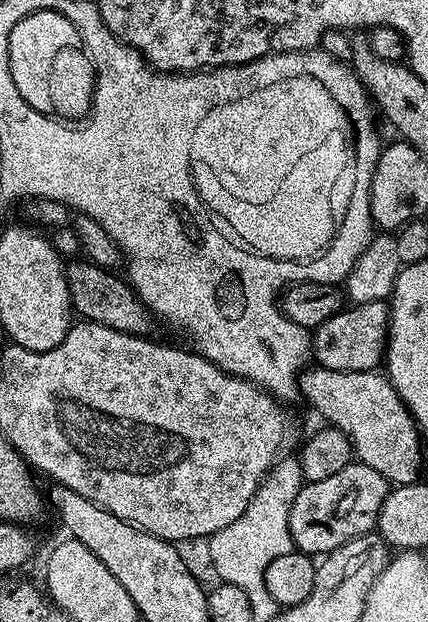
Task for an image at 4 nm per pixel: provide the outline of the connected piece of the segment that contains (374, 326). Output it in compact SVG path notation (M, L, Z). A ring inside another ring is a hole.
M387 301L370 304L352 304L339 310L330 320L315 327L312 339L312 354L321 366L342 372L362 372L376 370L385 361L388 345Z

